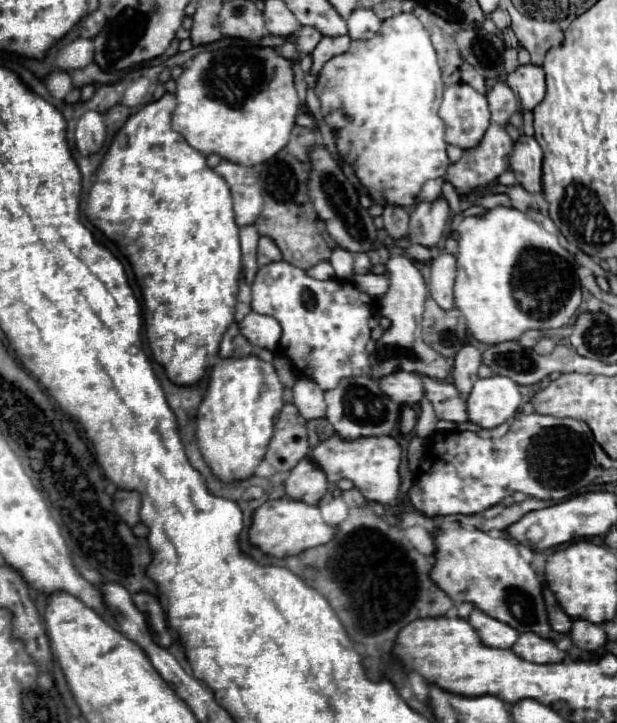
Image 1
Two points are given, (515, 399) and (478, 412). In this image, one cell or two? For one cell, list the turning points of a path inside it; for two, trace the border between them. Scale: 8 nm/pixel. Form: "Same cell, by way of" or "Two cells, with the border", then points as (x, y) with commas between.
Same cell, by way of (480, 405)

